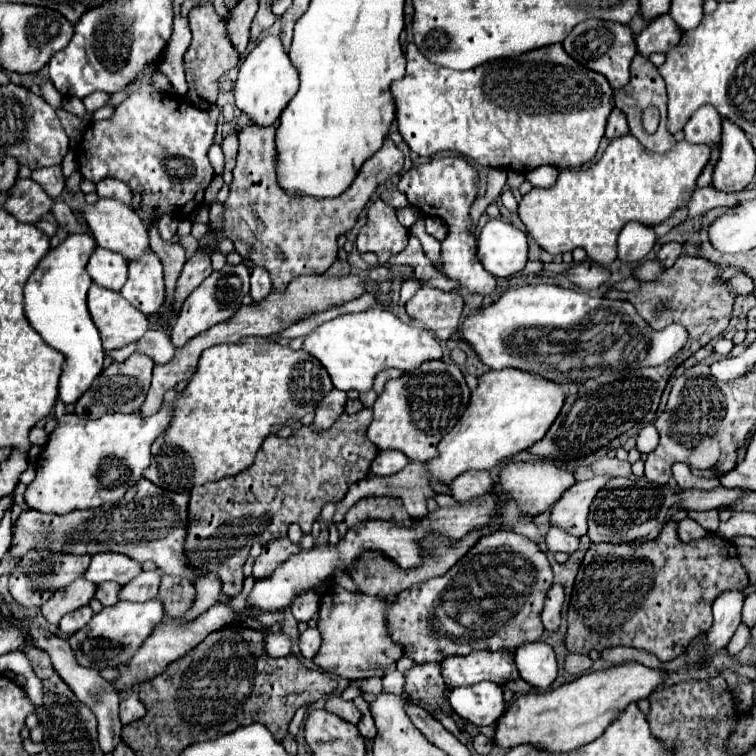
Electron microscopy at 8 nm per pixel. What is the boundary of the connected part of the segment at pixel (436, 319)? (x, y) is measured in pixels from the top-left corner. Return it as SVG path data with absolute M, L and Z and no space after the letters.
M421 286L405 304L407 314L419 320L441 340L449 340L459 328L464 302L459 292L443 292L439 288Z

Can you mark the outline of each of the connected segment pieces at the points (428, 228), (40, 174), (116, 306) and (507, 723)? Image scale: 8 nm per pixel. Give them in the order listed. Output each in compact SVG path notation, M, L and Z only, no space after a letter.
M425 218L425 232L435 240L443 240L447 234L443 220L437 220L437 218Z
M49 166L49 168L33 170L31 178L37 180L37 184L41 184L41 188L45 188L45 194L49 198L57 198L65 188L61 166Z
M93 284L89 288L87 304L105 350L123 348L125 344L137 342L149 328L147 318L119 292Z
M629 662L609 670L585 674L545 694L525 694L517 698L507 708L507 712L495 722L493 742L501 748L531 744L545 752L577 750L579 746L585 746L599 738L605 728L613 722L615 714L623 712L627 704L647 698L663 680L663 670L651 670L637 662Z

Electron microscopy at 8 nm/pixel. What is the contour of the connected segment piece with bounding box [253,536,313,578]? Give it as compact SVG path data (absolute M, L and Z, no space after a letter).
M303 536L301 544L291 544L289 538L279 538L273 540L271 544L267 544L263 548L263 554L259 554L259 558L255 560L253 566L253 576L255 578L265 578L269 576L281 562L285 562L291 554L297 554L301 548L311 548L313 546L313 538L311 536Z

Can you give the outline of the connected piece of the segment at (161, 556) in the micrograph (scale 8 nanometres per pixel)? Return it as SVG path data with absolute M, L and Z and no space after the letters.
M141 478L131 488L131 500L121 500L103 510L73 510L69 514L41 514L37 510L21 512L15 528L13 542L9 548L11 558L19 560L29 550L53 550L53 552L69 552L69 554L99 554L99 552L117 552L125 554L137 562L151 560L163 574L187 576L195 582L196 599L193 608L183 616L187 620L197 618L207 612L213 604L223 598L221 582L215 574L207 574L195 580L195 570L185 564L183 542L187 534L187 504L189 494L185 492L167 492L149 480Z

